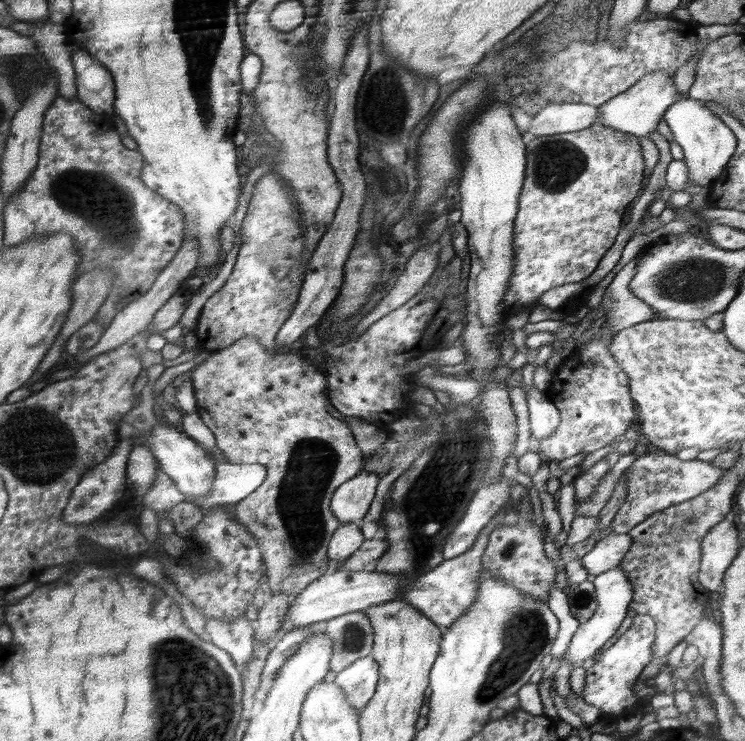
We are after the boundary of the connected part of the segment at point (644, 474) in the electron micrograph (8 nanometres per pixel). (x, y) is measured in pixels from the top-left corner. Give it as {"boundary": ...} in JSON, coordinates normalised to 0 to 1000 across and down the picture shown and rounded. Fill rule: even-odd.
{"boundary":[[[874,607],[866,615],[856,615],[846,632],[835,638],[835,644],[840,646],[843,668],[817,707],[821,714],[819,721],[840,721],[874,694],[956,660],[972,640],[974,633],[962,630],[956,622],[917,622],[902,611],[885,613],[879,607]]]}

